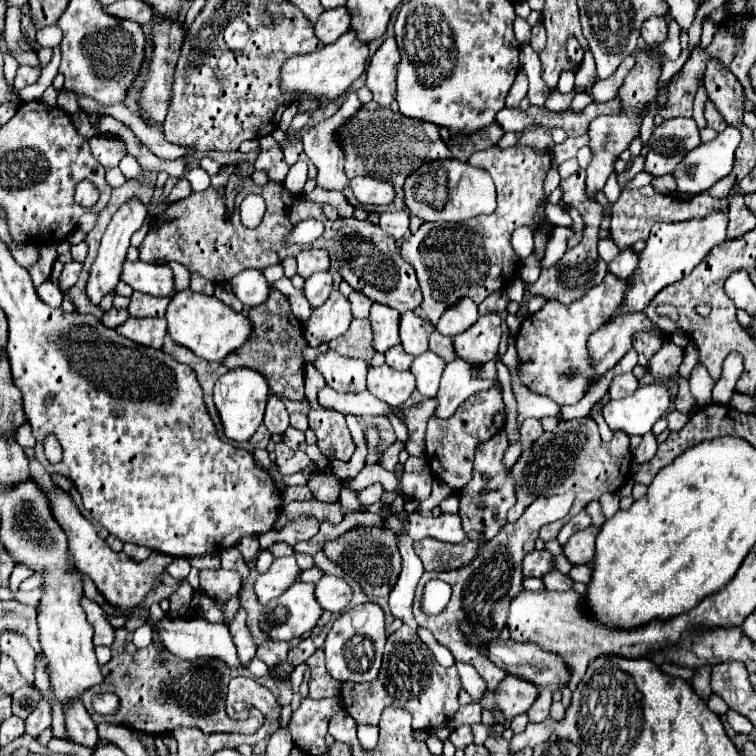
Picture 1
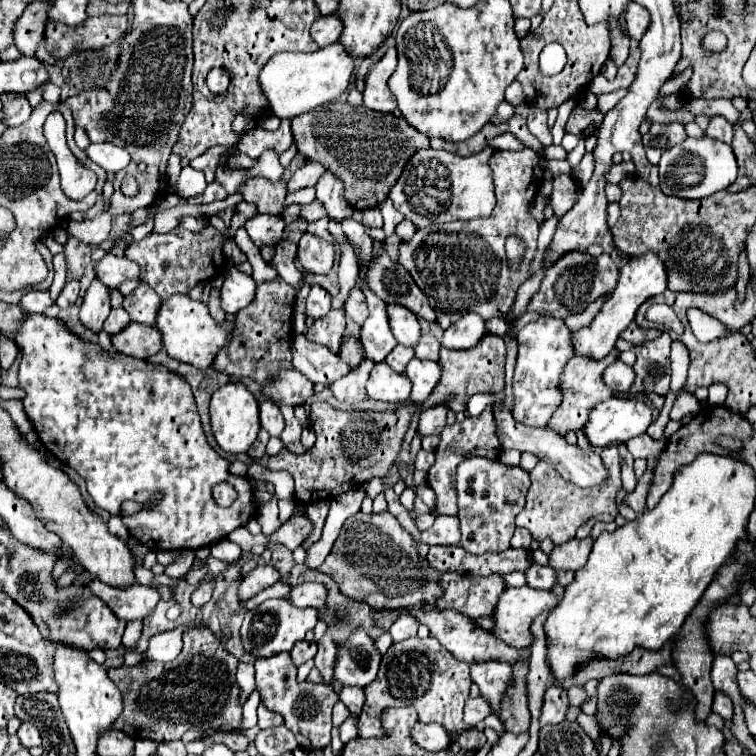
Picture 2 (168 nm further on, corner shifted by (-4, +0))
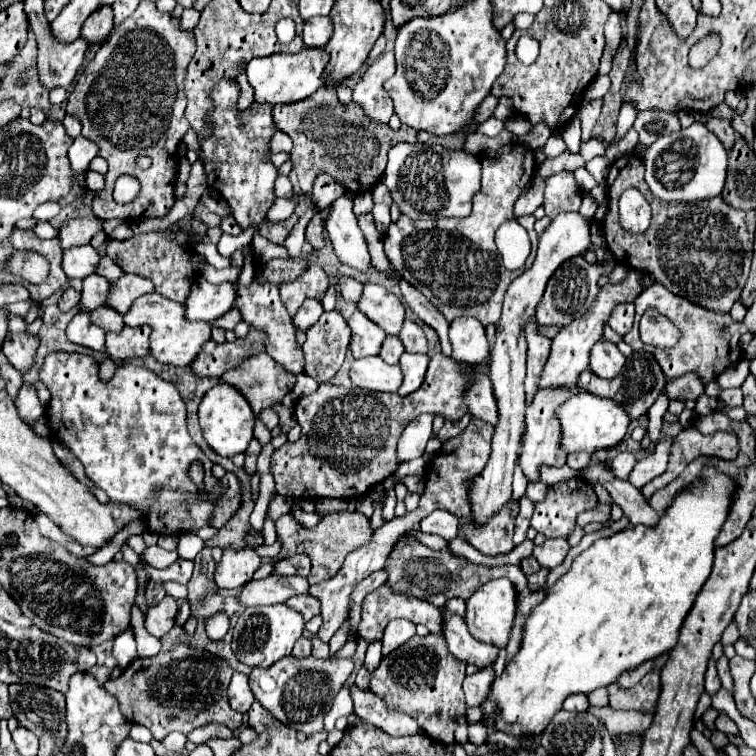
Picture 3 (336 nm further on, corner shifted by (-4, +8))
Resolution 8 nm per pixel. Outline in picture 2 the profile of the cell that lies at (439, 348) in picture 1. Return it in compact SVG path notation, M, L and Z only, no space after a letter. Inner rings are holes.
M422 334L418 344L414 346L416 358L420 358L420 360L434 360L436 362L438 350L440 350L440 342L432 334Z

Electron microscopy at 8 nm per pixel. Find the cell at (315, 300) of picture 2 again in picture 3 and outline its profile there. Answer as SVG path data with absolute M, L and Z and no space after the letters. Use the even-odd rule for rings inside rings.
M310 298L310 300L304 300L302 308L300 308L298 314L292 318L292 322L294 322L296 328L308 330L314 322L318 322L318 318L320 318L322 312L324 312L322 302L320 302L318 298Z

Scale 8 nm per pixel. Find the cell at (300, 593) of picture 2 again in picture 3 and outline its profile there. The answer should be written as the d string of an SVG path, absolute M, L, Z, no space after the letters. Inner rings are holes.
M268 576L264 580L252 580L244 586L240 602L244 606L268 606L286 602L292 596L308 592L308 580L302 576Z

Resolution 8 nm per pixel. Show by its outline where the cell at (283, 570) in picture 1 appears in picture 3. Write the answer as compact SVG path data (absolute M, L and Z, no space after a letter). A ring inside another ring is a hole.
M252 548L224 550L222 560L216 564L216 584L220 588L240 588L250 582L254 572L262 566L262 560Z

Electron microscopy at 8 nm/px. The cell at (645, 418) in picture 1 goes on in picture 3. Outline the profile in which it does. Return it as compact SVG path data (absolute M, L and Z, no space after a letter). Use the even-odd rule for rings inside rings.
M578 394L572 396L568 402L564 402L558 408L558 418L562 424L562 446L564 450L570 452L588 452L592 454L592 450L596 448L612 448L616 446L628 432L630 426L630 414L624 410L624 406L620 406L618 402L612 402L612 398L600 398L596 394Z

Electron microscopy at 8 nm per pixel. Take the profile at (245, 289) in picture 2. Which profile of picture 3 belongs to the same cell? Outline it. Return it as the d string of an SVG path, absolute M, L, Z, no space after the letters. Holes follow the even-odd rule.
M198 278L192 286L192 292L186 300L186 318L214 322L220 314L232 310L236 302L236 284L210 284L204 278Z

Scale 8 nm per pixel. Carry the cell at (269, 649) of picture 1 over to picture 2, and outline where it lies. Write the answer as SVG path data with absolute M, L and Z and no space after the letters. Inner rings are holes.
M274 654L272 658L256 660L256 690L260 692L262 704L284 718L284 724L290 732L294 732L302 750L322 750L330 744L332 730L332 706L338 702L338 694L320 682L296 682L296 666L290 660L290 654Z

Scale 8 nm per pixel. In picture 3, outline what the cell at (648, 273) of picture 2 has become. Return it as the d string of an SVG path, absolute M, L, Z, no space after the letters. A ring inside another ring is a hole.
M628 268L628 274L626 274L624 282L606 284L600 290L600 294L596 296L596 300L590 304L586 314L582 314L580 318L572 320L568 326L564 326L556 334L556 338L552 340L552 352L550 352L550 358L548 358L548 362L542 370L540 388L546 388L546 386L574 386L580 372L588 368L590 350L602 338L602 334L604 334L602 328L608 324L608 318L612 316L612 310L616 306L624 304L624 302L634 302L634 298L640 294L640 290L642 290L642 274L632 270L632 268Z

